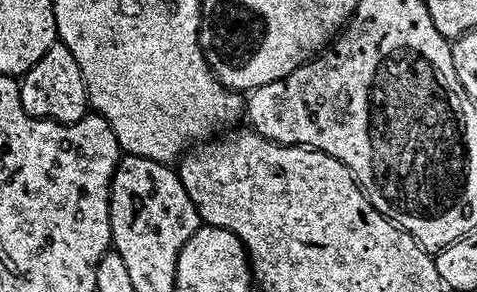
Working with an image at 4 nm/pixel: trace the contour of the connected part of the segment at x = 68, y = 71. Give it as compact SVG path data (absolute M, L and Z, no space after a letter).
M60 41L54 42L21 76L18 88L20 89L20 105L24 105L24 113L37 119L54 119L57 123L75 123L88 114L88 100L84 73L80 73L80 65L76 65L76 57Z

